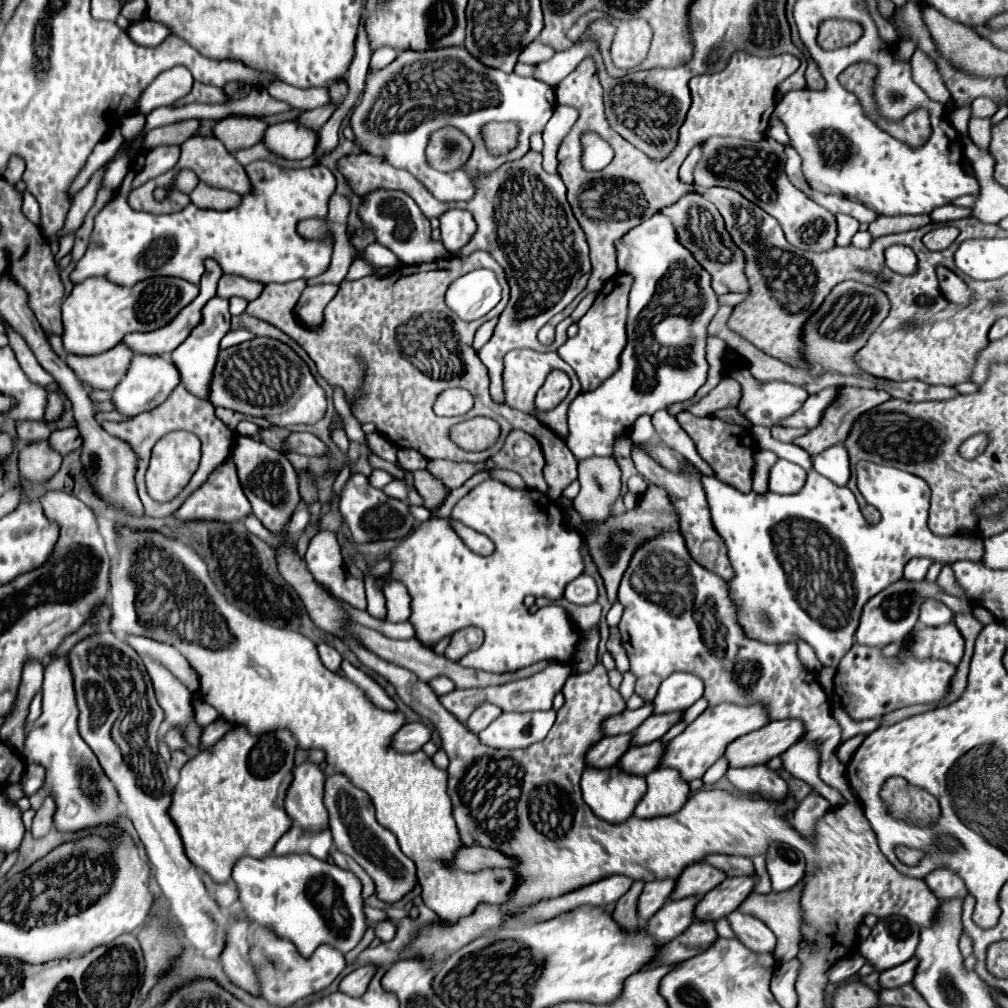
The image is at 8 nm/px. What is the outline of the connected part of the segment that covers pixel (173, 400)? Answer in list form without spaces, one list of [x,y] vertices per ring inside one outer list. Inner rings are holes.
[[[179,385],[179,387],[175,389],[175,393],[171,393],[171,397],[169,397],[163,405],[159,405],[159,407],[155,407],[155,409],[151,409],[151,411],[145,411],[145,413],[141,413],[141,415],[137,415],[137,417],[133,417],[133,419],[129,419],[129,421],[125,421],[125,423],[103,421],[101,427],[103,427],[109,435],[113,435],[113,437],[117,437],[117,439],[121,439],[121,441],[125,441],[125,443],[129,443],[131,449],[135,451],[135,455],[141,459],[141,481],[135,481],[135,485],[137,485],[137,491],[139,491],[139,499],[143,501],[145,513],[151,515],[151,517],[163,517],[163,515],[175,513],[175,511],[183,505],[183,501],[211,475],[211,471],[213,471],[223,459],[229,457],[233,439],[235,439],[233,433],[225,427],[225,423],[215,415],[215,409],[211,407],[211,403],[205,401],[205,399],[201,399],[201,397],[197,397],[197,395],[193,395],[193,393],[189,393],[183,385]],[[177,429],[183,429],[183,431],[189,431],[189,433],[197,435],[199,441],[201,441],[201,453],[203,453],[203,455],[201,455],[199,469],[195,471],[195,475],[193,475],[193,479],[189,481],[187,489],[183,489],[183,491],[177,495],[177,499],[167,501],[167,503],[159,503],[159,501],[153,501],[153,499],[149,497],[147,487],[145,487],[147,461],[149,461],[149,457],[151,457],[153,445],[155,445],[163,435],[167,435],[167,433],[171,433],[171,431],[177,431]]]

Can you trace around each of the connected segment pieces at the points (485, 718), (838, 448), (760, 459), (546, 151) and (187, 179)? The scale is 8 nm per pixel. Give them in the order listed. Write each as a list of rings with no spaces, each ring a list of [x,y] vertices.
[[[483,703],[483,705],[479,705],[473,713],[471,713],[471,717],[469,717],[469,721],[467,721],[467,729],[469,731],[473,731],[473,733],[479,733],[479,729],[485,729],[495,717],[499,717],[501,715],[501,709],[497,707],[497,705],[491,705],[491,703]]]
[[[835,445],[813,457],[813,469],[837,485],[849,481],[849,459],[843,445]]]
[[[759,449],[755,453],[755,473],[753,473],[753,491],[755,493],[765,493],[767,491],[769,471],[775,465],[775,461],[777,461],[777,455],[773,455],[771,451]]]
[[[557,104],[551,119],[543,129],[543,169],[547,173],[557,173],[557,149],[563,137],[569,133],[578,118],[578,112],[568,106]]]
[[[183,169],[183,171],[179,171],[177,173],[177,177],[175,177],[175,187],[179,189],[179,191],[183,191],[183,193],[191,193],[195,187],[197,187],[197,183],[199,183],[199,179],[197,179],[197,175],[193,173],[193,171],[189,171],[189,169]]]

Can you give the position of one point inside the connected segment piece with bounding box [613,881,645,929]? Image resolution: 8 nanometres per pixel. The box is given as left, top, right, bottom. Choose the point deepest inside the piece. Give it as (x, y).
(626, 907)

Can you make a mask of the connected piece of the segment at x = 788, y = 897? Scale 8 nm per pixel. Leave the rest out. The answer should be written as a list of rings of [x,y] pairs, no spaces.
[[[801,883],[791,887],[783,893],[769,893],[759,895],[751,893],[747,901],[739,907],[741,913],[753,915],[761,919],[777,937],[775,959],[785,963],[795,957],[799,945],[799,925],[801,925],[801,911],[799,911],[799,891]]]

